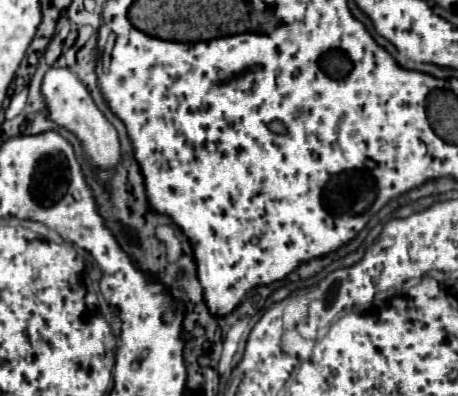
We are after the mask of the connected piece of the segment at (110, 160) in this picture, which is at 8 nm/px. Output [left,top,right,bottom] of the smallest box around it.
[42,67,120,181]

